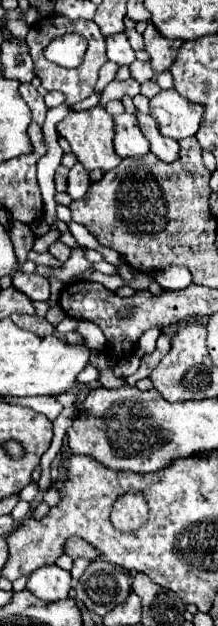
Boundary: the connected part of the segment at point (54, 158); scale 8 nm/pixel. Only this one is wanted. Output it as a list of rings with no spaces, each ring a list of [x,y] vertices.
[[[66,104],[54,108],[54,110],[48,110],[48,116],[44,120],[44,132],[46,134],[46,154],[38,160],[38,182],[40,182],[40,190],[42,190],[42,196],[44,196],[44,218],[48,220],[48,224],[52,226],[52,218],[56,216],[54,210],[56,210],[56,200],[54,200],[54,194],[56,194],[56,188],[54,188],[54,170],[60,166],[60,158],[62,158],[62,148],[58,146],[58,134],[56,134],[56,122],[62,120],[66,114],[70,112],[70,108]]]

